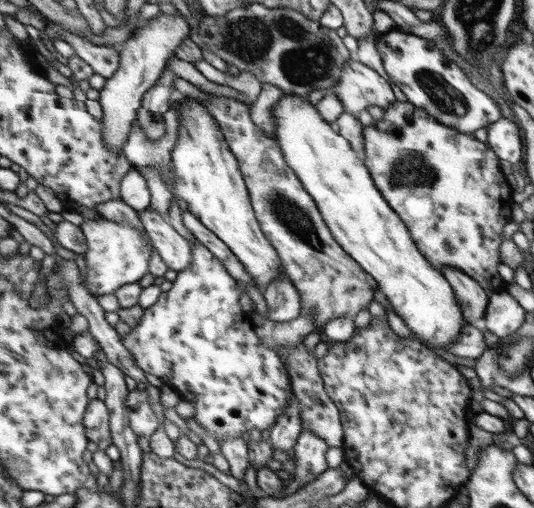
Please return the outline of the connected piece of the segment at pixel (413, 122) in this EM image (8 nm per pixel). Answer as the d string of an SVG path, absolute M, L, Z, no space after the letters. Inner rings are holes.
M395 101L388 106L388 111L382 121L375 121L375 123L369 126L363 127L364 136L364 149L365 154L363 159L367 163L367 167L371 170L372 179L375 181L377 190L387 201L387 204L401 217L401 220L407 226L409 234L415 241L415 246L419 249L419 252L442 273L442 268L446 266L452 266L462 270L465 274L473 277L488 293L503 293L509 290L510 284L503 280L497 272L497 266L501 264L501 256L499 256L499 246L501 246L501 240L503 240L503 228L505 224L509 222L507 218L511 218L511 188L499 168L499 158L497 153L491 150L491 146L487 146L487 142L479 141L473 133L462 133L457 129L450 127L449 125L441 124L433 115L425 112L423 109L417 108L409 101Z

